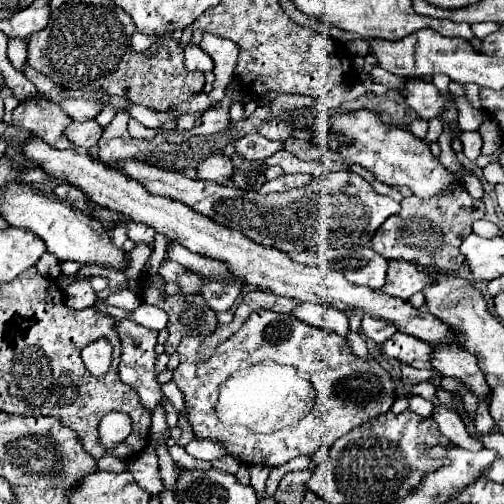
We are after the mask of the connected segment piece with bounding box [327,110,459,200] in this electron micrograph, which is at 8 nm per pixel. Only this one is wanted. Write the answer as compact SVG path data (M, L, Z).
M369 110L351 112L345 116L335 116L331 128L327 130L327 148L339 152L341 156L353 160L367 168L379 182L387 186L407 186L421 200L439 196L443 192L451 192L453 184L459 184L459 178L451 174L439 158L435 158L429 146L415 138L411 132L395 126L387 126L381 118Z

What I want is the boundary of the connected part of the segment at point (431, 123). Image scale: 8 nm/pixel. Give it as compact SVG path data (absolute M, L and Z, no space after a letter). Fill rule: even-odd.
M433 118L428 121L428 132L427 136L425 137L425 142L430 145L433 142L436 142L439 136L442 134L443 125L440 119Z

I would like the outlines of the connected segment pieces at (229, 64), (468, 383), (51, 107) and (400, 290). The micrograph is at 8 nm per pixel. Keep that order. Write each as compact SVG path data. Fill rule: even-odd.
M203 34L203 40L199 44L215 62L215 82L213 82L213 92L209 94L211 98L211 106L219 106L221 100L223 100L223 92L225 92L225 86L233 80L233 70L235 70L235 64L237 64L237 54L239 54L239 48L235 42L227 40L227 38L221 38L221 36L215 36L215 34Z
M457 344L435 348L433 368L445 378L457 378L479 402L485 402L491 394L491 388L485 380L485 374L477 366L477 358Z
M39 96L21 102L13 110L13 124L31 130L31 134L43 138L55 148L75 148L75 144L63 136L63 130L71 124L71 118L57 108L57 104L41 100Z
M391 260L387 270L387 282L385 288L381 288L381 292L409 300L415 292L421 292L429 282L431 276L421 268L417 268L415 264L403 260Z

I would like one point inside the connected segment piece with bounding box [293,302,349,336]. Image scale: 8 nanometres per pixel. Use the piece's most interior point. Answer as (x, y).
(321, 316)

